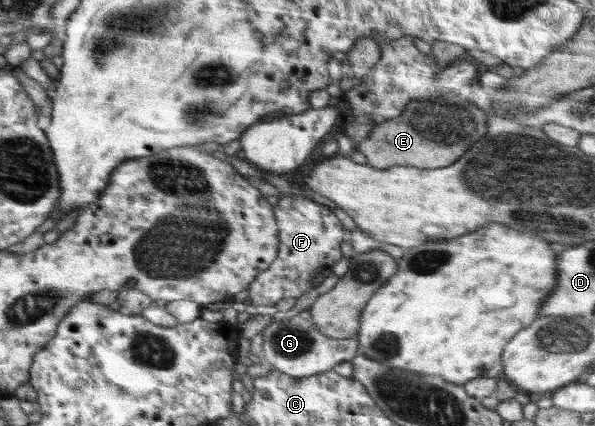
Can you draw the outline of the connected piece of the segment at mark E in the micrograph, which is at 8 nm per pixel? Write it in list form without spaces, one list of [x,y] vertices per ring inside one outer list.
[[[465,92],[414,99],[400,116],[375,126],[367,138],[356,143],[356,150],[365,156],[368,166],[378,170],[395,166],[428,170],[448,167],[462,157],[470,145],[486,135],[486,113],[468,101]]]

